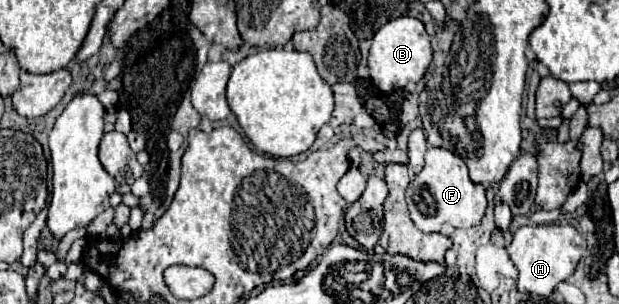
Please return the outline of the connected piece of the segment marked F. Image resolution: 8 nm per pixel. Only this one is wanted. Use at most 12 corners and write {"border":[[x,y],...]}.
{"border":[[429,147],[407,187],[425,233],[477,227],[485,187],[461,157]]}

